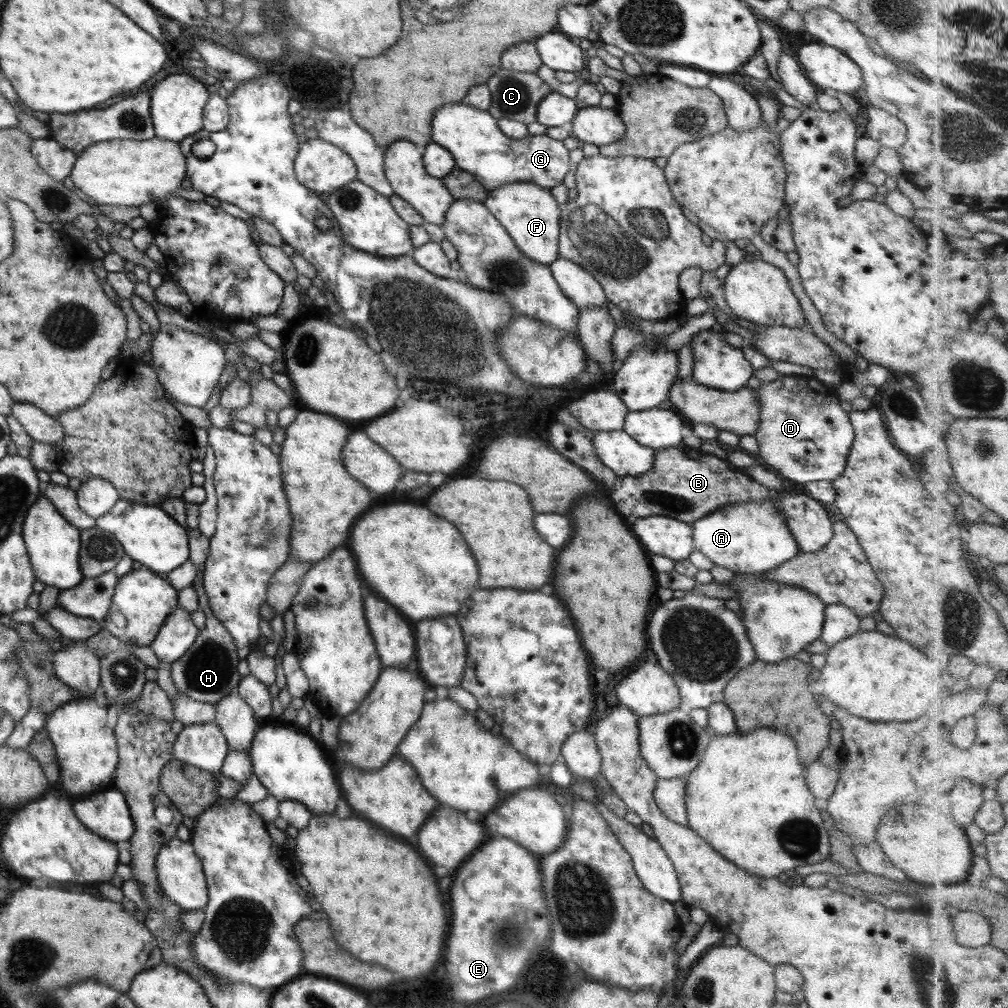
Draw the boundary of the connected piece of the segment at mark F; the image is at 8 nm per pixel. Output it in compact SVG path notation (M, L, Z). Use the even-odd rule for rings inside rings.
M513 182L488 191L482 202L525 256L547 266L558 255L560 217L560 205L549 191L535 183Z

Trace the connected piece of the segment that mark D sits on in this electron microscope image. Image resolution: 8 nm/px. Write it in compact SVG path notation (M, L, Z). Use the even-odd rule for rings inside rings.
M780 374L771 382L760 382L755 391L759 405L758 426L753 434L758 444L754 455L756 460L765 462L797 484L835 480L843 472L854 437L848 413L841 409L836 391L807 375Z

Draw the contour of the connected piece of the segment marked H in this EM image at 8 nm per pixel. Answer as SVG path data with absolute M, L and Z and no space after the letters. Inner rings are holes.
M206 604L201 605L205 616L205 627L191 643L191 647L175 662L170 663L170 677L177 691L186 694L197 702L206 702L216 707L216 702L233 693L237 695L237 662L239 660L235 644L225 627L212 615Z

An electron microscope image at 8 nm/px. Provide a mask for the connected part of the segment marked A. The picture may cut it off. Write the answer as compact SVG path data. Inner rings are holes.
M776 493L761 502L738 502L725 505L716 512L690 525L693 547L715 566L737 574L765 574L799 554L785 519L776 508Z

